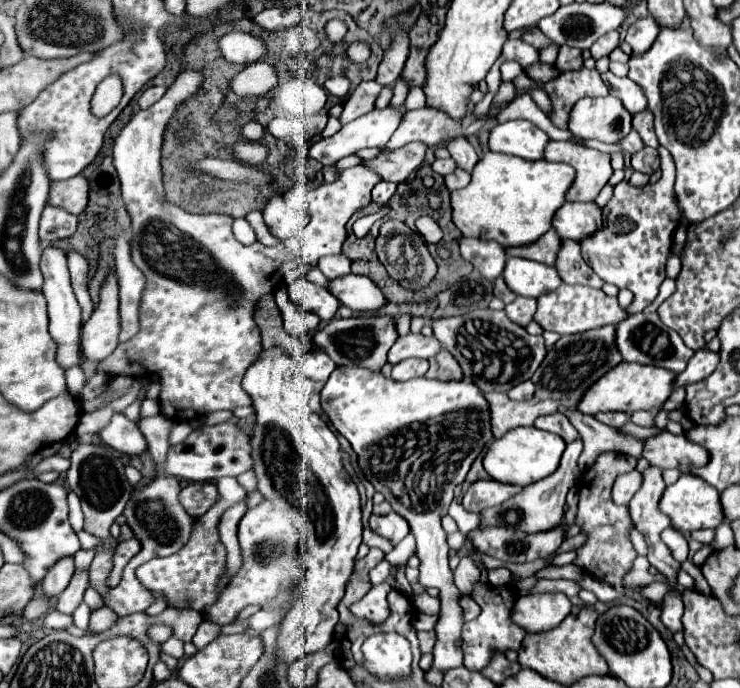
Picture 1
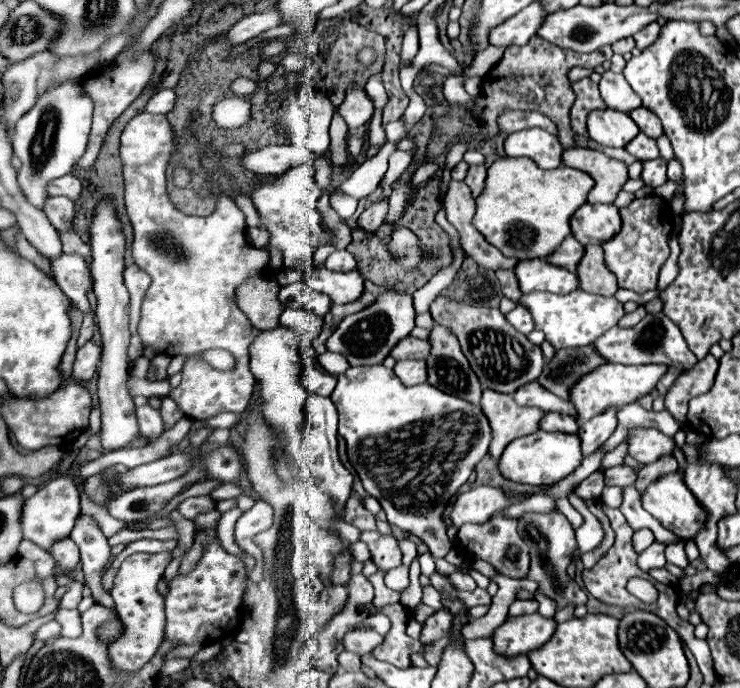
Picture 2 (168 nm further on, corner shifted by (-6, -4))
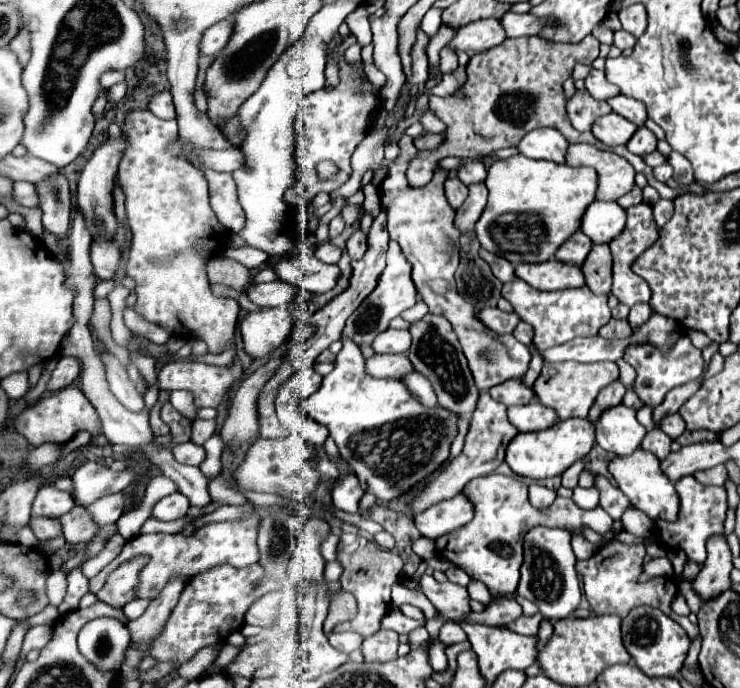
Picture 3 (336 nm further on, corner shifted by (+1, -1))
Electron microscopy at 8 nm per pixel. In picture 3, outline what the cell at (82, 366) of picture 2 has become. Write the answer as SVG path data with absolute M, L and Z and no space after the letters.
M62 357L56 365L56 369L52 371L52 377L48 381L48 391L58 391L58 389L64 389L64 387L72 385L78 375L80 375L78 359Z

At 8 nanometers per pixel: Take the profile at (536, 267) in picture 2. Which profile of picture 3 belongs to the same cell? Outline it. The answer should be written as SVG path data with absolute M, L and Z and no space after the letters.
M550 259L544 263L532 263L532 265L518 265L516 275L524 279L528 285L544 291L554 289L570 289L570 287L582 287L584 273L578 265L562 263L558 259Z

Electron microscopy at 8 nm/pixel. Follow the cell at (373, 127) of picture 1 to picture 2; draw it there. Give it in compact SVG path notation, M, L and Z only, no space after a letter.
M291 144L267 146L257 152L251 152L243 158L243 166L255 174L283 174L299 164L315 164L317 154L307 148L295 148Z

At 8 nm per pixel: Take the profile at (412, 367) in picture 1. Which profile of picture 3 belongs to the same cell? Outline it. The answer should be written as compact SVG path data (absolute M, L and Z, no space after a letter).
M378 353L366 359L364 369L372 377L392 377L392 379L400 379L414 371L406 355L378 355Z

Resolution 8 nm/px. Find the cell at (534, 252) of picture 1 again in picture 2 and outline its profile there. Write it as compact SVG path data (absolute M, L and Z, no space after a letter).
M569 234L567 240L563 240L563 244L557 248L557 252L555 252L553 256L545 258L545 260L551 262L551 264L555 264L555 266L563 266L563 268L575 272L579 260L581 260L581 256L583 256L583 250L585 250L583 244L579 244L579 242L575 240L575 236Z

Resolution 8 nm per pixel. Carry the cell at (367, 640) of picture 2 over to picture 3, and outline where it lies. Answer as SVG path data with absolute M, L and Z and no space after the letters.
M352 533L340 535L336 559L342 563L340 585L346 591L350 591L358 601L358 615L350 621L350 629L356 633L362 633L364 637L370 637L372 633L376 633L380 629L380 619L384 617L384 613L390 607L390 591L398 579L398 573L402 571L402 559L398 555L378 547L376 543L360 537L360 535L352 535Z

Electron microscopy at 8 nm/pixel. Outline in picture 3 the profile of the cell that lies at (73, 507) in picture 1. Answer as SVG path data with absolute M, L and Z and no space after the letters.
M100 617L82 627L78 635L80 653L104 671L120 671L124 663L124 653L130 645L128 627L118 619Z

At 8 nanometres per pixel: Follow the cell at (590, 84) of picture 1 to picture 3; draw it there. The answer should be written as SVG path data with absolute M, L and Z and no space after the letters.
M580 91L568 101L566 109L568 109L568 117L570 117L572 125L578 131L590 131L592 121L596 121L598 117L608 115L612 111L606 101L596 101L588 93L580 93Z

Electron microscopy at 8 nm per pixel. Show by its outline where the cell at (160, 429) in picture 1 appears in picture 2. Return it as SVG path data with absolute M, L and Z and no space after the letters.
M149 404L137 408L137 420L139 420L141 436L147 440L157 440L165 430L159 410L153 410Z

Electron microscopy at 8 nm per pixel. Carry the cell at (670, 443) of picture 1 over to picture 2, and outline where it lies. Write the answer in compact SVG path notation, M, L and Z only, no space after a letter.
M637 428L629 432L629 454L641 464L651 464L659 456L673 456L675 440L655 428Z

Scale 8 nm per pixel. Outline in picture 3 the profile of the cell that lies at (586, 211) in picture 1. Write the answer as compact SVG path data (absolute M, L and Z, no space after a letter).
M594 201L582 217L582 231L594 243L610 243L624 231L624 225L626 211L618 203Z

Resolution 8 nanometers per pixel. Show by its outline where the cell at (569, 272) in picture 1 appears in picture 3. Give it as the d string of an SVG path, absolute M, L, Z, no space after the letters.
M594 245L582 265L586 285L592 289L592 293L610 295L610 269L612 269L610 247L608 245Z

